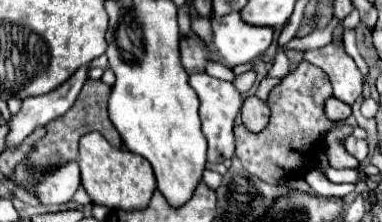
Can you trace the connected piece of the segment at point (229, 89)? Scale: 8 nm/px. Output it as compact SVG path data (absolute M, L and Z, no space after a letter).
M192 73L190 85L194 87L198 99L200 99L200 119L202 119L202 133L208 141L208 163L222 163L234 155L234 119L242 107L242 99L238 89L230 81L220 81L216 77L210 77L204 73Z

